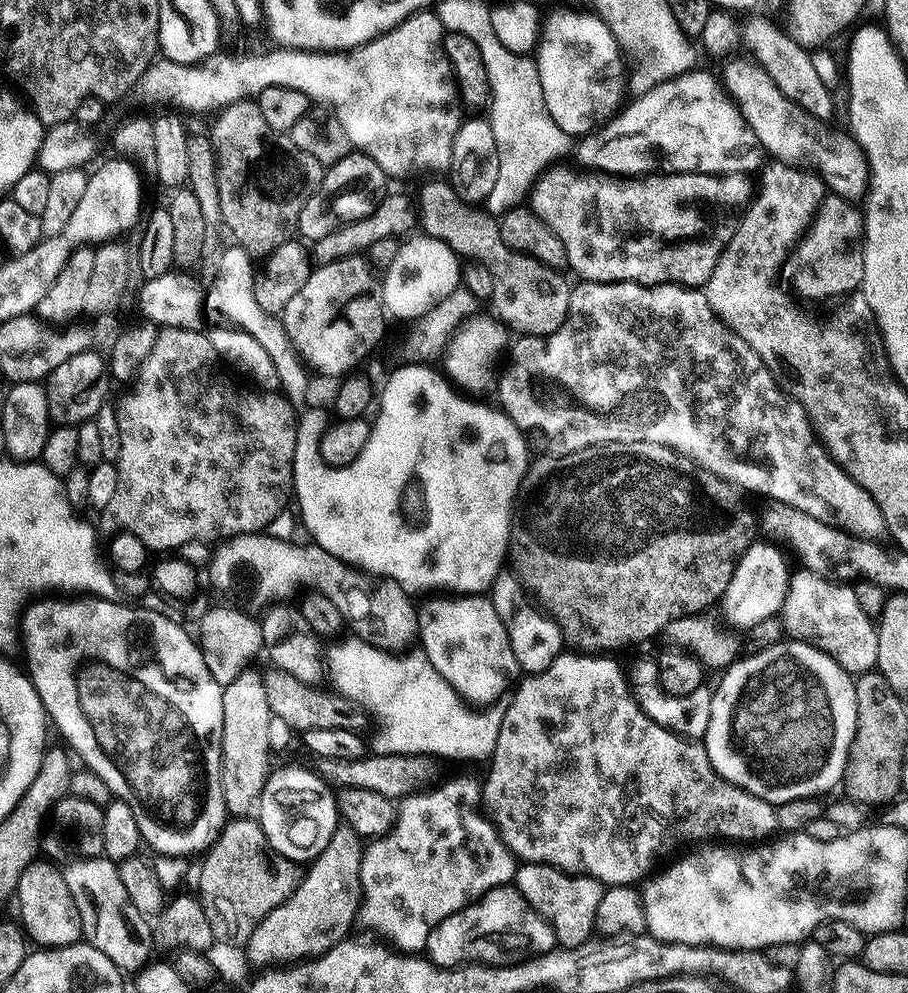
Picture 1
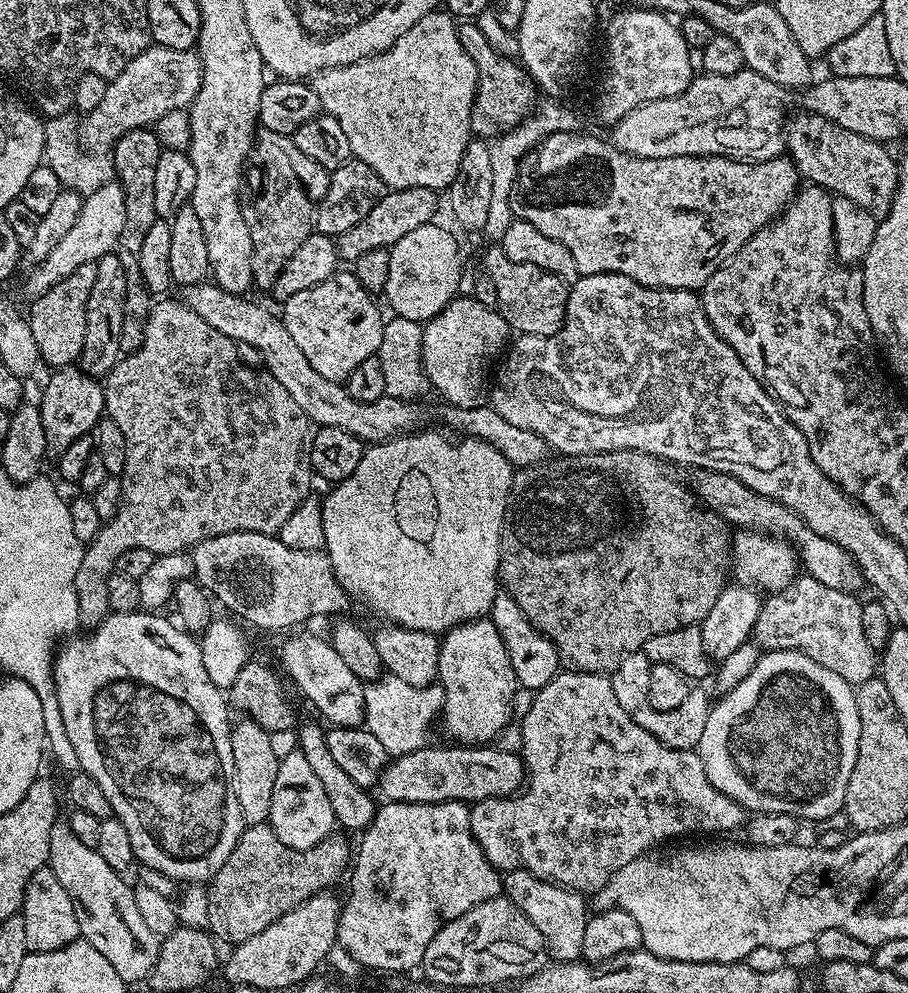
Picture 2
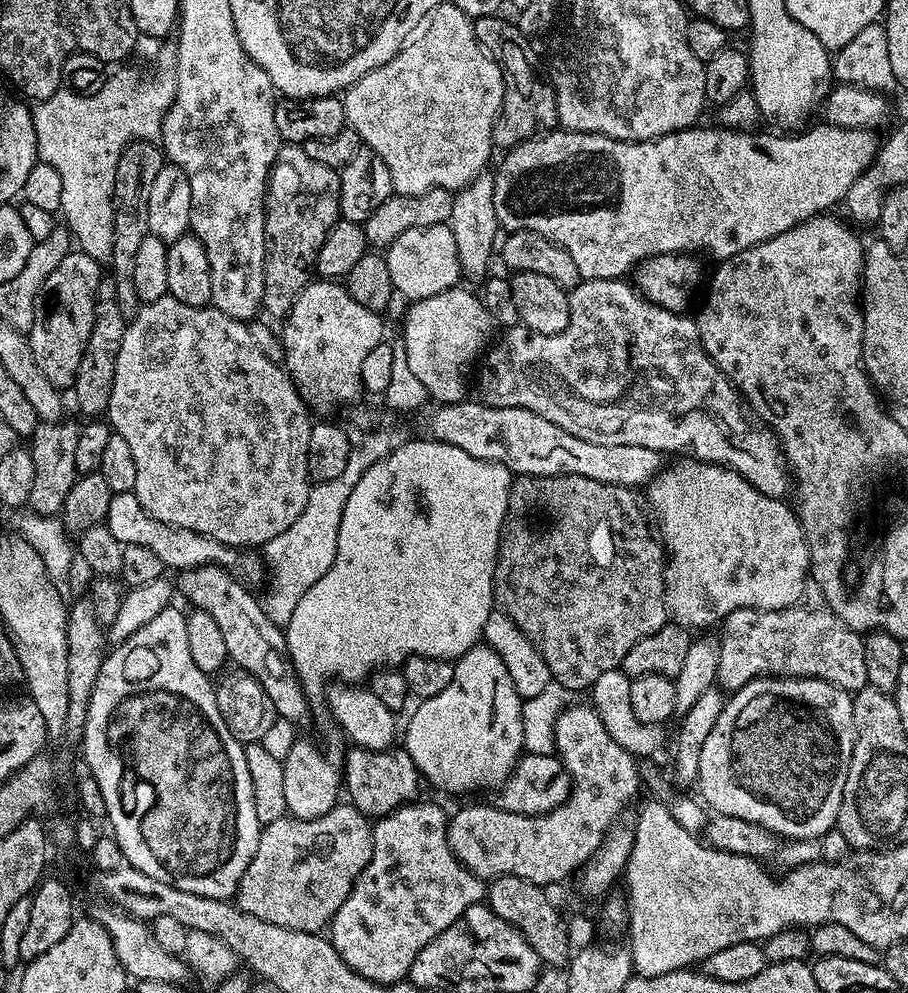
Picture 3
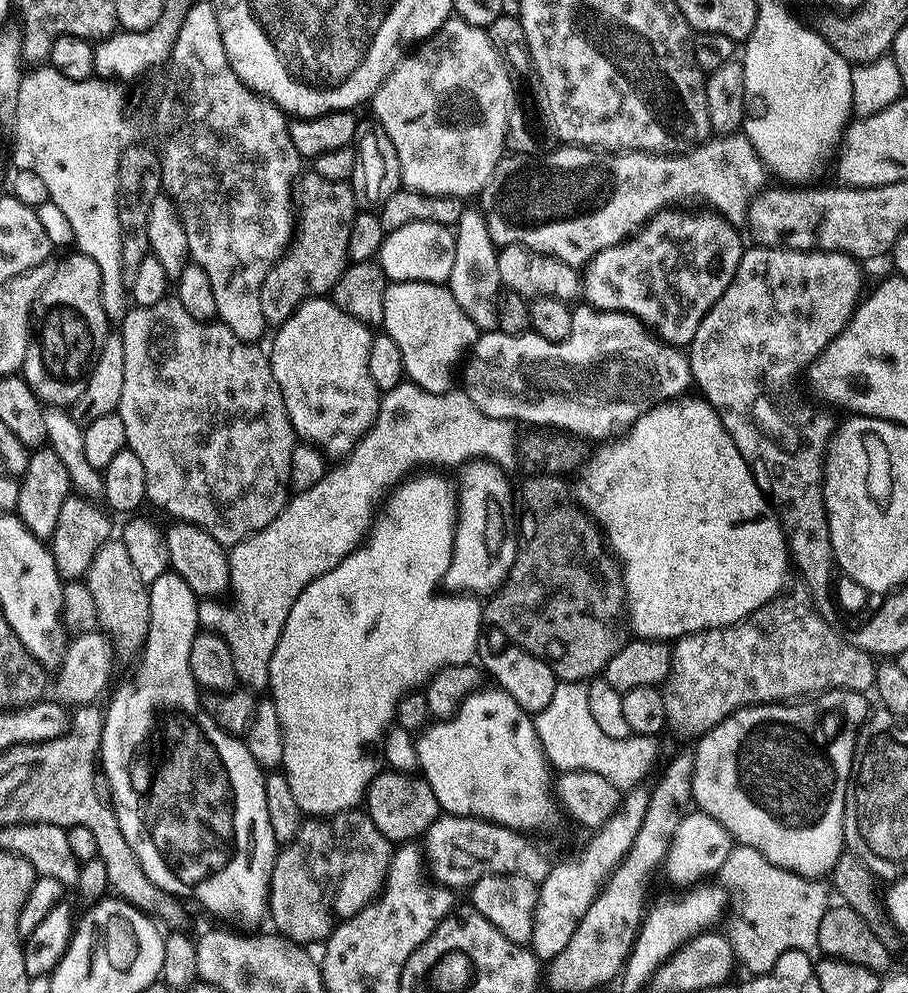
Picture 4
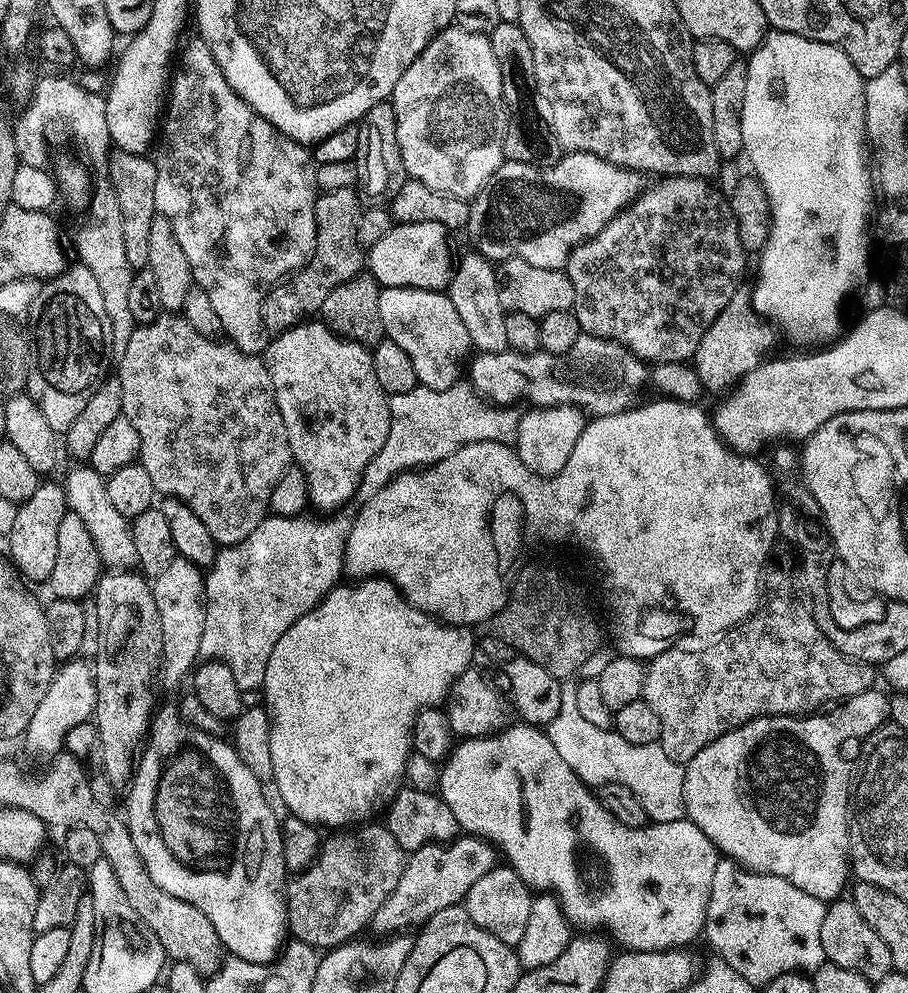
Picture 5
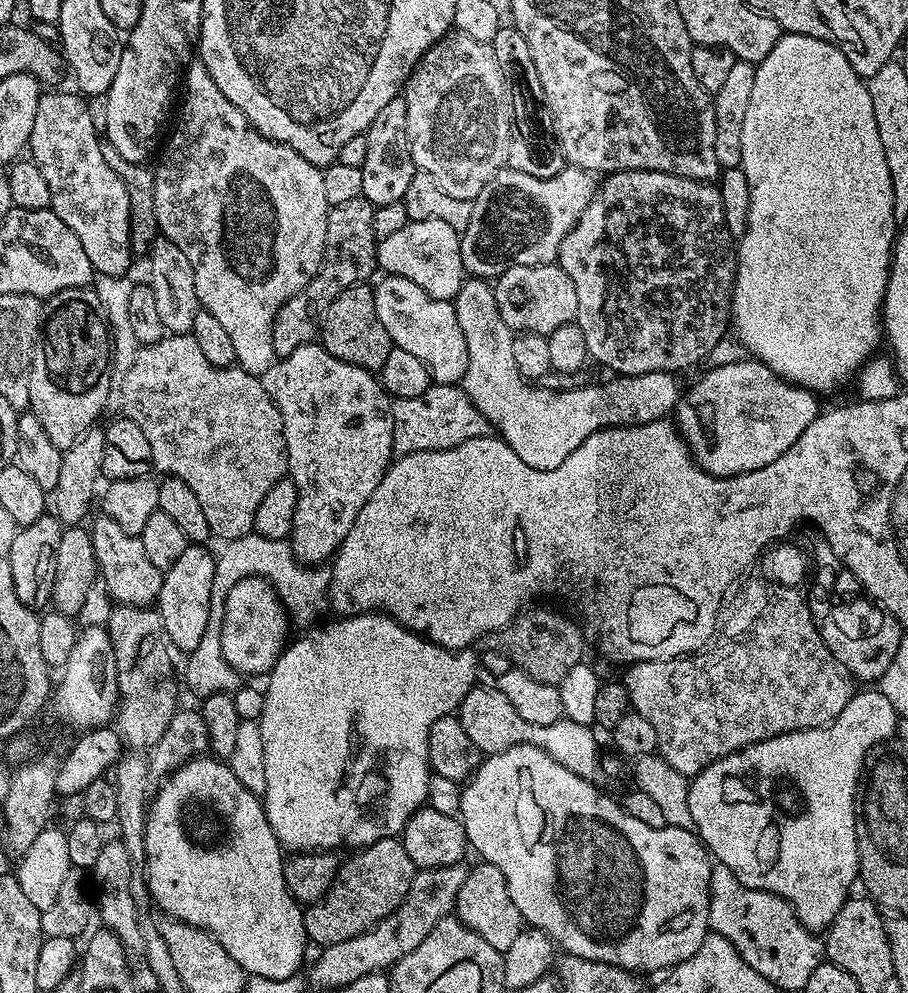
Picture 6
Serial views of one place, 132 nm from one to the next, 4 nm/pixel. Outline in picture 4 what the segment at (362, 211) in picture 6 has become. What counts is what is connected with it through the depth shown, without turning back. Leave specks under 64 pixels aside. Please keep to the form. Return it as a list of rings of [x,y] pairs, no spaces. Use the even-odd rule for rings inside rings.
[[[311,170],[301,171],[296,177],[292,185],[292,238],[276,259],[276,265],[266,274],[260,291],[265,325],[284,324],[299,304],[316,296],[327,297],[338,278],[342,278],[350,263],[348,246],[350,226],[358,211],[356,200],[358,204],[358,196],[351,183],[322,178],[322,174]]]

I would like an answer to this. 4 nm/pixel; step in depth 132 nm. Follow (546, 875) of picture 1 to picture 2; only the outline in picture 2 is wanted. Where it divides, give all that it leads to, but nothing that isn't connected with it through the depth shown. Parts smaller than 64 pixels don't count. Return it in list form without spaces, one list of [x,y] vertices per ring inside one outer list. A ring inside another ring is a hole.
[[[521,868],[503,873],[502,892],[510,902],[514,902],[514,906],[518,906],[518,910],[522,910],[522,914],[526,914],[526,918],[530,918],[530,922],[534,922],[538,934],[542,934],[548,944],[553,961],[581,959],[584,931],[590,915],[590,904],[585,893],[552,884],[549,880],[538,878],[530,870]]]

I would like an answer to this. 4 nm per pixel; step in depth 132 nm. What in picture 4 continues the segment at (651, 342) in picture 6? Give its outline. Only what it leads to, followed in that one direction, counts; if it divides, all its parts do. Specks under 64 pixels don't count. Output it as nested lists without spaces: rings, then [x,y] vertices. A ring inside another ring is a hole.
[[[682,210],[659,212],[638,232],[623,244],[607,248],[593,259],[582,272],[582,296],[593,308],[604,312],[629,312],[654,329],[661,339],[677,346],[691,345],[702,318],[726,294],[726,286],[738,270],[738,262],[746,247],[740,241],[737,225],[723,216],[704,210],[698,216],[684,214]]]

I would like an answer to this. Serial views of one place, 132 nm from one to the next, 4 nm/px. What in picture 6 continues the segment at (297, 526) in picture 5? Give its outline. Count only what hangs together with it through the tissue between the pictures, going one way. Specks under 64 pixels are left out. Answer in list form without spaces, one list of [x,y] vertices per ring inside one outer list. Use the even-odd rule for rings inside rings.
[[[249,534],[237,540],[227,541],[224,549],[216,556],[216,569],[212,583],[212,601],[210,602],[210,618],[206,626],[206,634],[202,634],[202,642],[187,653],[188,665],[182,668],[182,684],[189,688],[197,698],[209,696],[214,692],[235,693],[241,687],[241,673],[235,672],[226,662],[220,649],[220,623],[224,617],[224,599],[226,594],[243,576],[261,576],[272,584],[278,594],[280,603],[288,613],[291,623],[300,630],[315,625],[320,615],[330,608],[328,599],[328,581],[330,572],[327,567],[313,566],[297,560],[288,540],[275,540],[265,536]]]

